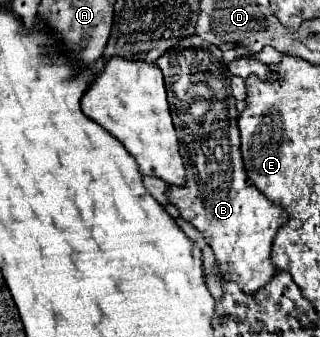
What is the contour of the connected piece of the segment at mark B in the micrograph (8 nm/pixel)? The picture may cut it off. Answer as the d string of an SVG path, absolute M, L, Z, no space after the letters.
M196 34L166 50L156 64L166 80L172 120L186 168L186 184L168 186L166 198L180 210L186 222L204 234L206 244L216 254L224 282L234 282L244 294L254 294L276 274L274 266L270 266L270 250L276 232L288 218L280 206L274 206L262 192L254 190L242 170L236 126L238 110L230 94L232 74L226 70L222 52L202 42Z

